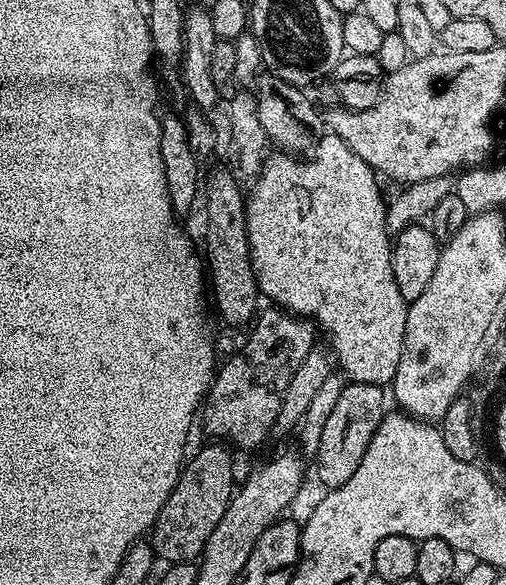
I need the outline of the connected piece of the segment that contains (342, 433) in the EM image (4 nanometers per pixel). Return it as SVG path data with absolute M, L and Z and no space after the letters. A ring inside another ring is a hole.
M359 381L347 383L344 391L340 391L340 400L332 410L332 415L328 415L328 423L324 423L324 435L320 435L316 458L318 477L326 484L327 490L338 489L348 483L352 475L356 475L356 467L360 467L360 459L364 459L364 451L368 451L368 443L372 443L372 435L380 427L387 408L382 393L383 386Z

